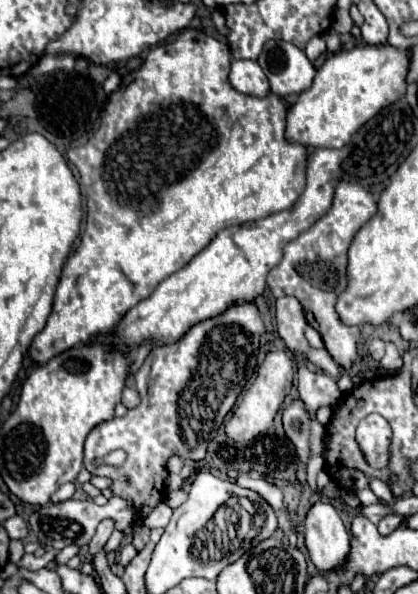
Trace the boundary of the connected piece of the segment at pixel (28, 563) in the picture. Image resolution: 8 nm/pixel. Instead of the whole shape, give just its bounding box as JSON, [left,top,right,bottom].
[18,549,56,571]

